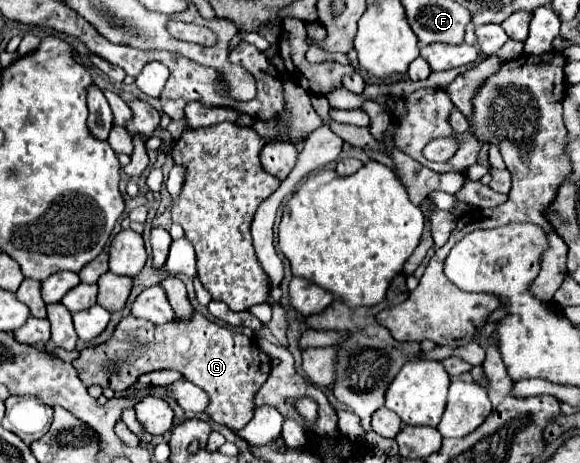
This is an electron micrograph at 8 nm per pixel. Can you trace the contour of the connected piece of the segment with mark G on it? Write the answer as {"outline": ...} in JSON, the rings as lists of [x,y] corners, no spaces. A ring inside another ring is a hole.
{"outline":[[[198,312],[188,324],[170,322],[164,326],[154,326],[148,320],[126,316],[120,320],[108,342],[84,348],[72,364],[86,386],[100,384],[102,388],[112,388],[118,394],[134,386],[136,378],[142,374],[154,370],[176,370],[210,396],[210,404],[206,408],[208,416],[230,430],[240,430],[252,420],[254,392],[258,392],[270,374],[270,358],[252,338],[212,324]]]}

